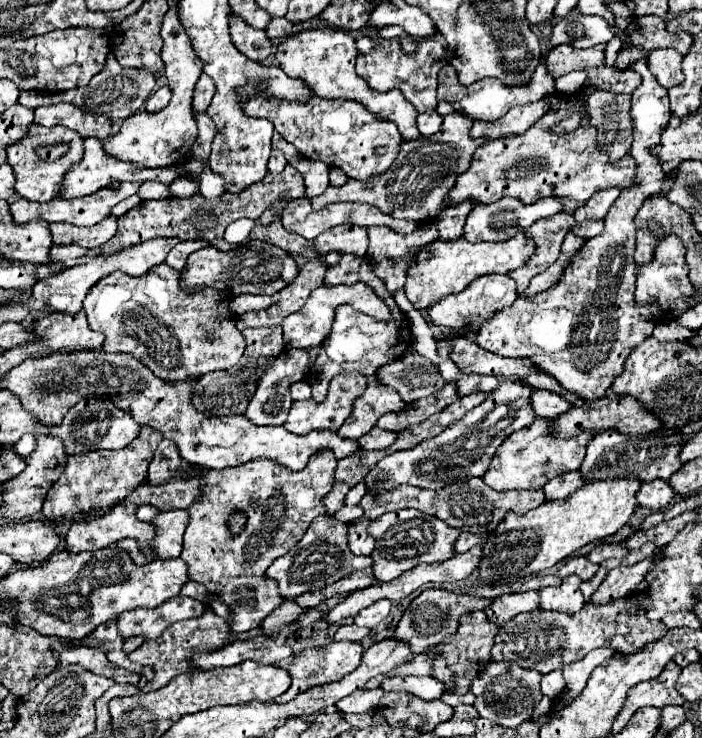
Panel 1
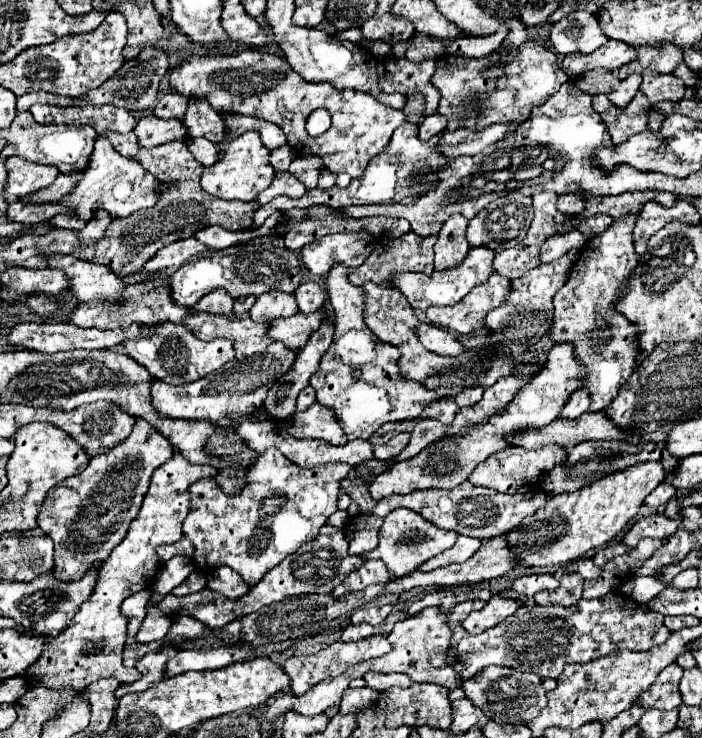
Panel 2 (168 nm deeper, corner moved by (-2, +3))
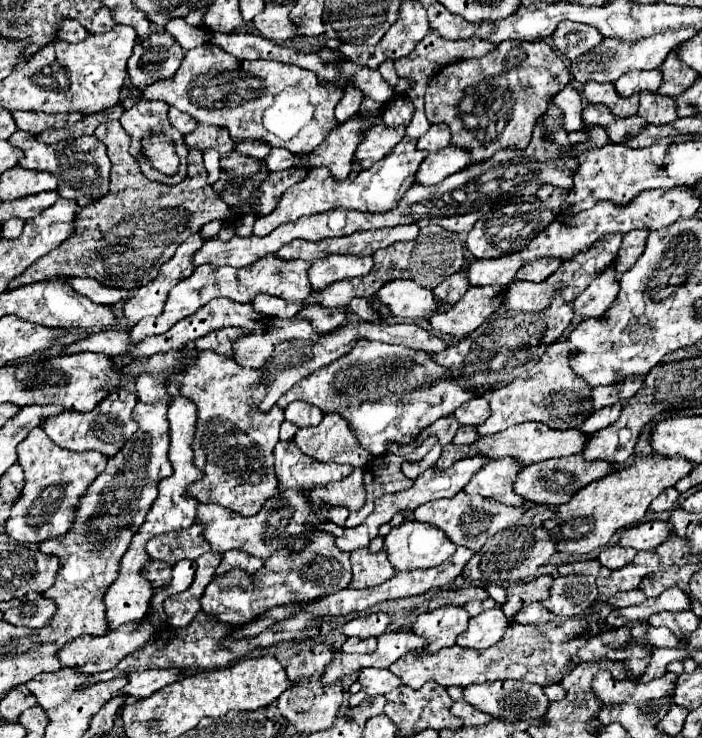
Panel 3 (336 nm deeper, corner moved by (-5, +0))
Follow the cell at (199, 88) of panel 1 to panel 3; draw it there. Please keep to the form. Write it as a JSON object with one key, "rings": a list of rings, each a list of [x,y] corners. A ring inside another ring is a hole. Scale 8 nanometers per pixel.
{"rings":[[[200,125],[194,129],[194,133],[184,137],[188,147],[194,147],[198,151],[206,151],[206,149],[216,149],[218,153],[226,155],[234,149],[234,143],[230,139],[230,135],[226,133],[226,129],[222,127],[214,127],[214,125]]]}

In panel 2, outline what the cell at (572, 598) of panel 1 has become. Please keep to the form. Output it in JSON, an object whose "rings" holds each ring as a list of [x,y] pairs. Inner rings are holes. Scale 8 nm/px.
{"rings":[[[567,574],[561,578],[561,584],[553,592],[539,592],[535,594],[535,602],[541,606],[551,606],[551,604],[561,604],[561,606],[571,606],[581,600],[583,592],[583,578],[579,574]]]}

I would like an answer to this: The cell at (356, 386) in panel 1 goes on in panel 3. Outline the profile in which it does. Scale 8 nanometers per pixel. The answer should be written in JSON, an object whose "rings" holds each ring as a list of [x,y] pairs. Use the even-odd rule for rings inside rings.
{"rings":[[[338,413],[324,415],[318,427],[298,429],[294,443],[298,449],[320,463],[348,463],[364,467],[372,457],[368,449],[358,445],[348,421]]]}

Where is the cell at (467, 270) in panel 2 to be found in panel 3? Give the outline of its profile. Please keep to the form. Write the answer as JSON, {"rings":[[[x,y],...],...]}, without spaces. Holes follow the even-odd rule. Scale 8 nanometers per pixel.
{"rings":[[[396,279],[386,283],[378,293],[378,301],[390,309],[392,315],[402,319],[420,319],[436,313],[438,303],[430,289],[416,285],[410,279]]]}

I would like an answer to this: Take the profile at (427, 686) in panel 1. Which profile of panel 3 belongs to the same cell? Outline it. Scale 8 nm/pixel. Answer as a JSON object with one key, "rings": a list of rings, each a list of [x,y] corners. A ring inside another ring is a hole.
{"rings":[[[362,669],[358,673],[358,683],[368,697],[384,695],[402,685],[402,681],[398,681],[398,677],[394,677],[388,669]]]}

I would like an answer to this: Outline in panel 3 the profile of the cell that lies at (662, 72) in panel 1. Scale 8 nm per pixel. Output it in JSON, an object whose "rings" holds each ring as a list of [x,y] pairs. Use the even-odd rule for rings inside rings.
{"rings":[[[640,93],[638,115],[650,125],[666,125],[678,119],[674,99],[658,95],[658,93]]]}

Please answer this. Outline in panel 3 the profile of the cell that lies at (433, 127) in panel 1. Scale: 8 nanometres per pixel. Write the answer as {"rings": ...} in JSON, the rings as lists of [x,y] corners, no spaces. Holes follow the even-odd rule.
{"rings":[[[432,125],[428,129],[428,133],[424,133],[420,139],[418,139],[418,149],[420,151],[440,151],[444,147],[450,145],[450,129],[446,125]]]}

